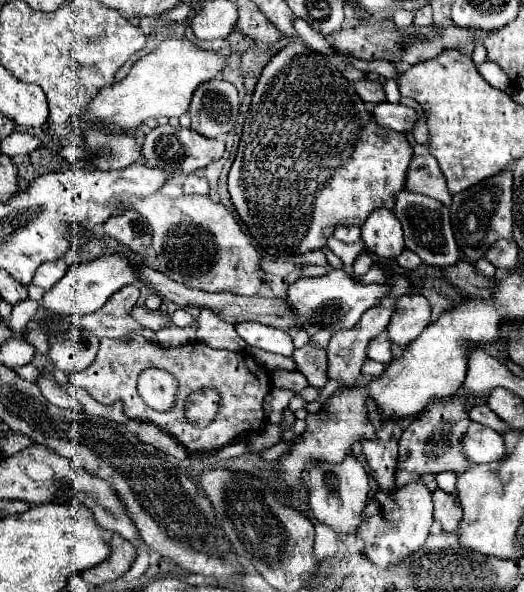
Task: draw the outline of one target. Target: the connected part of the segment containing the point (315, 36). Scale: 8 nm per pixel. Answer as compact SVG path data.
M294 17L294 31L296 31L296 35L298 35L310 49L320 51L320 53L326 53L326 55L334 53L334 51L330 49L328 41L326 41L318 31L314 31L306 21L302 21L302 19L298 19L298 17Z

